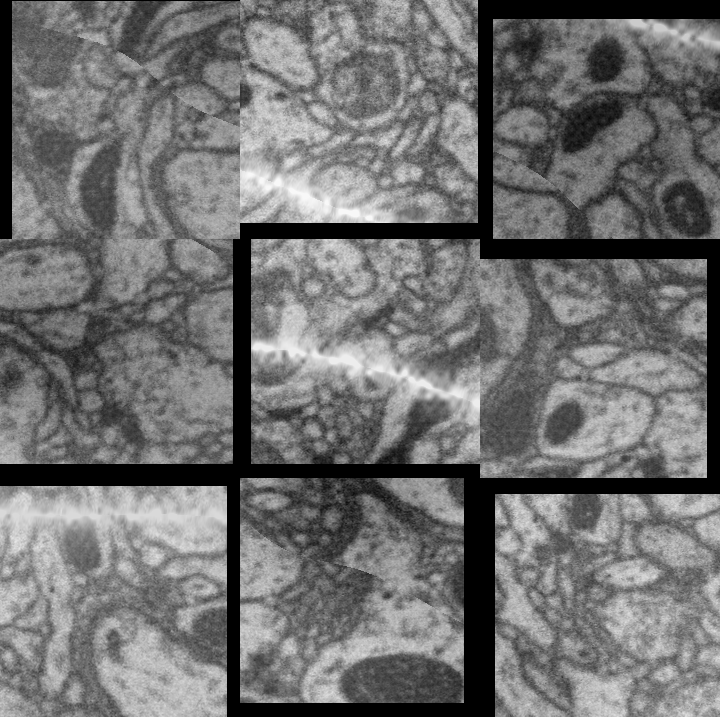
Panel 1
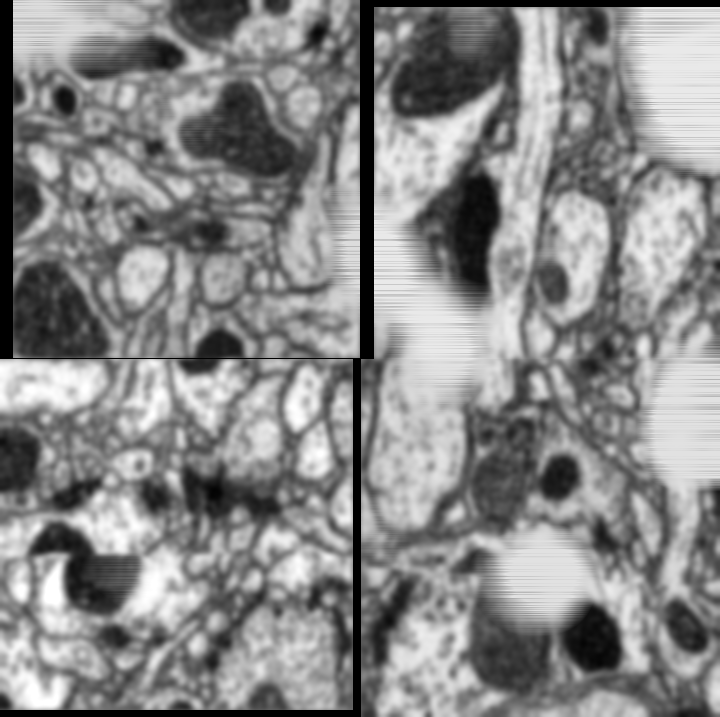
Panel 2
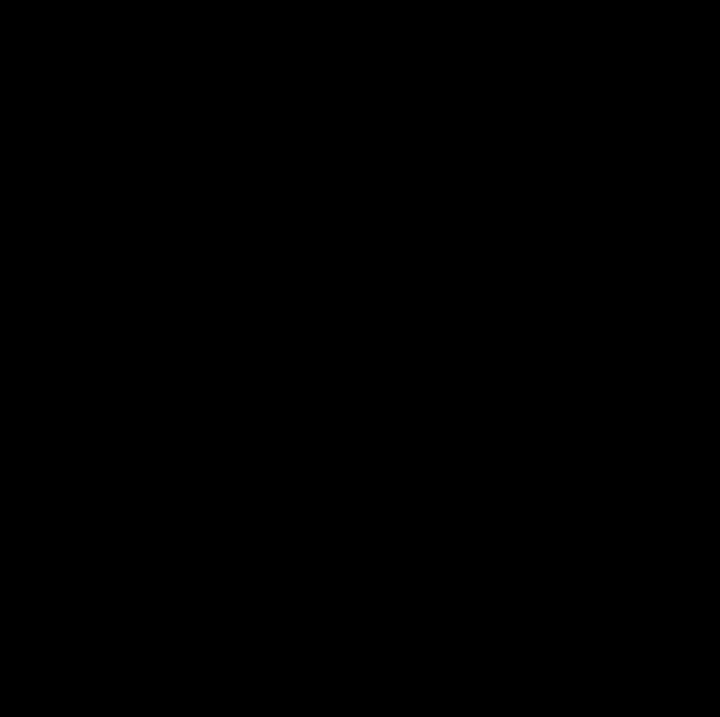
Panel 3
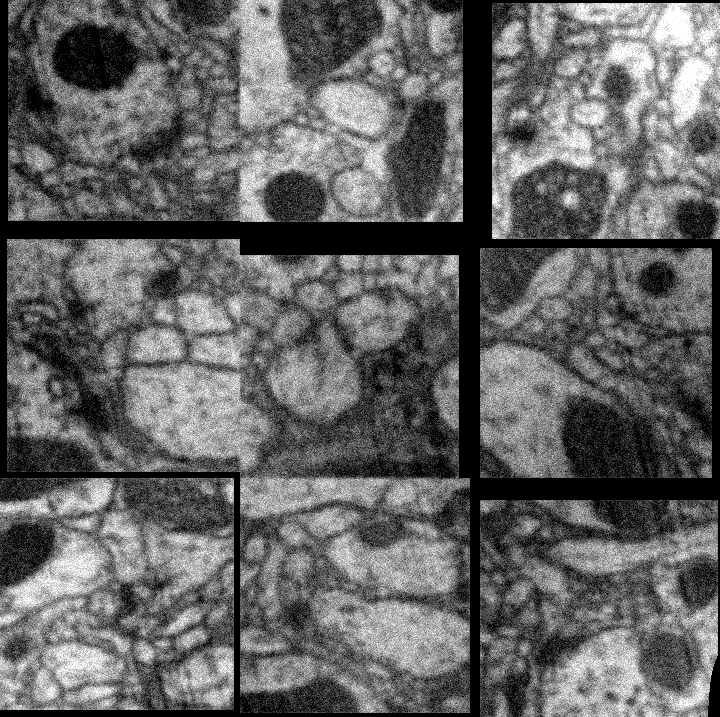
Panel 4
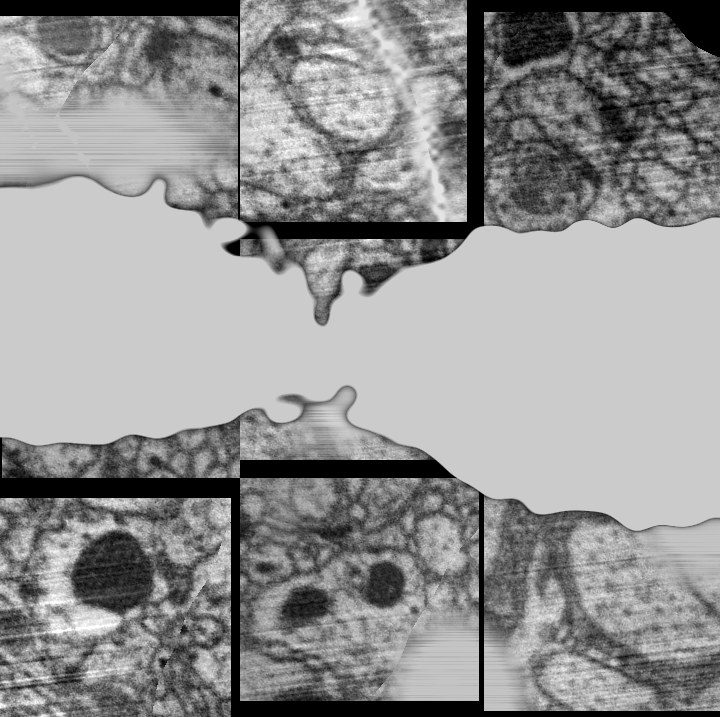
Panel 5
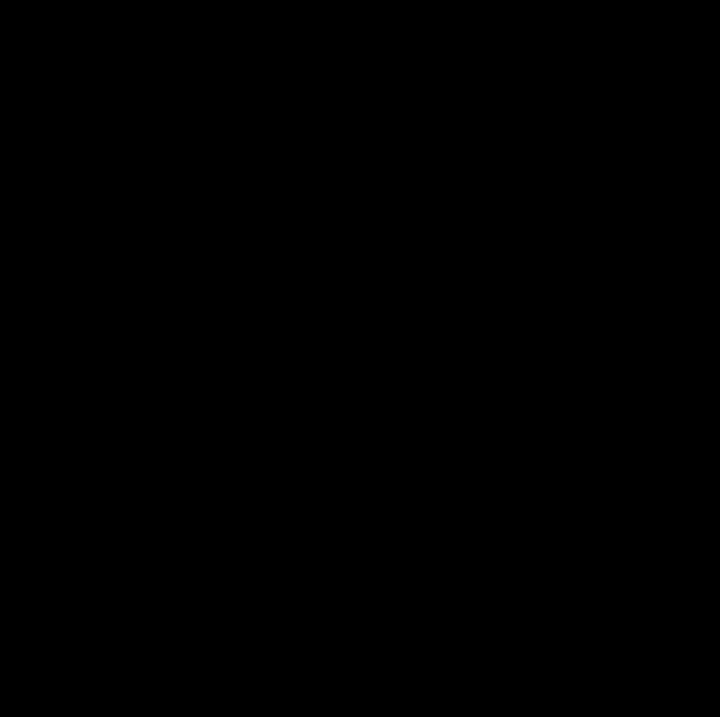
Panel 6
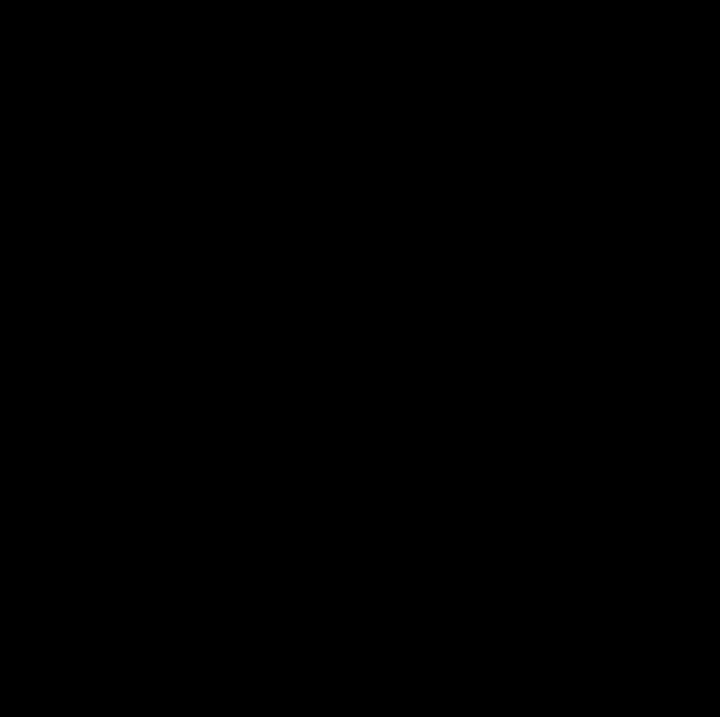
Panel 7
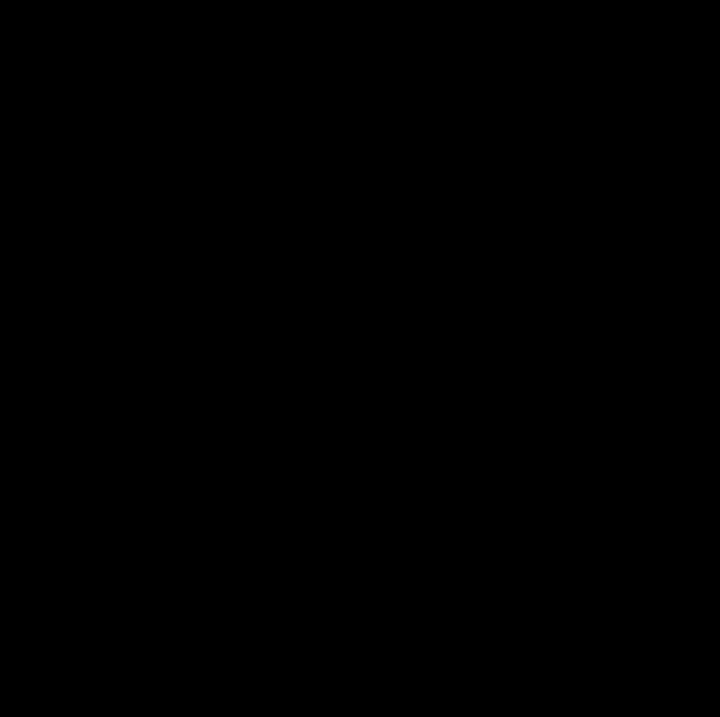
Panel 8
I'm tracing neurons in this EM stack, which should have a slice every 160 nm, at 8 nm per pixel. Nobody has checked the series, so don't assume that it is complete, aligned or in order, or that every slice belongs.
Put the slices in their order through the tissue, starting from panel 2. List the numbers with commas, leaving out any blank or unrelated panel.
2, 4, 1, 5

